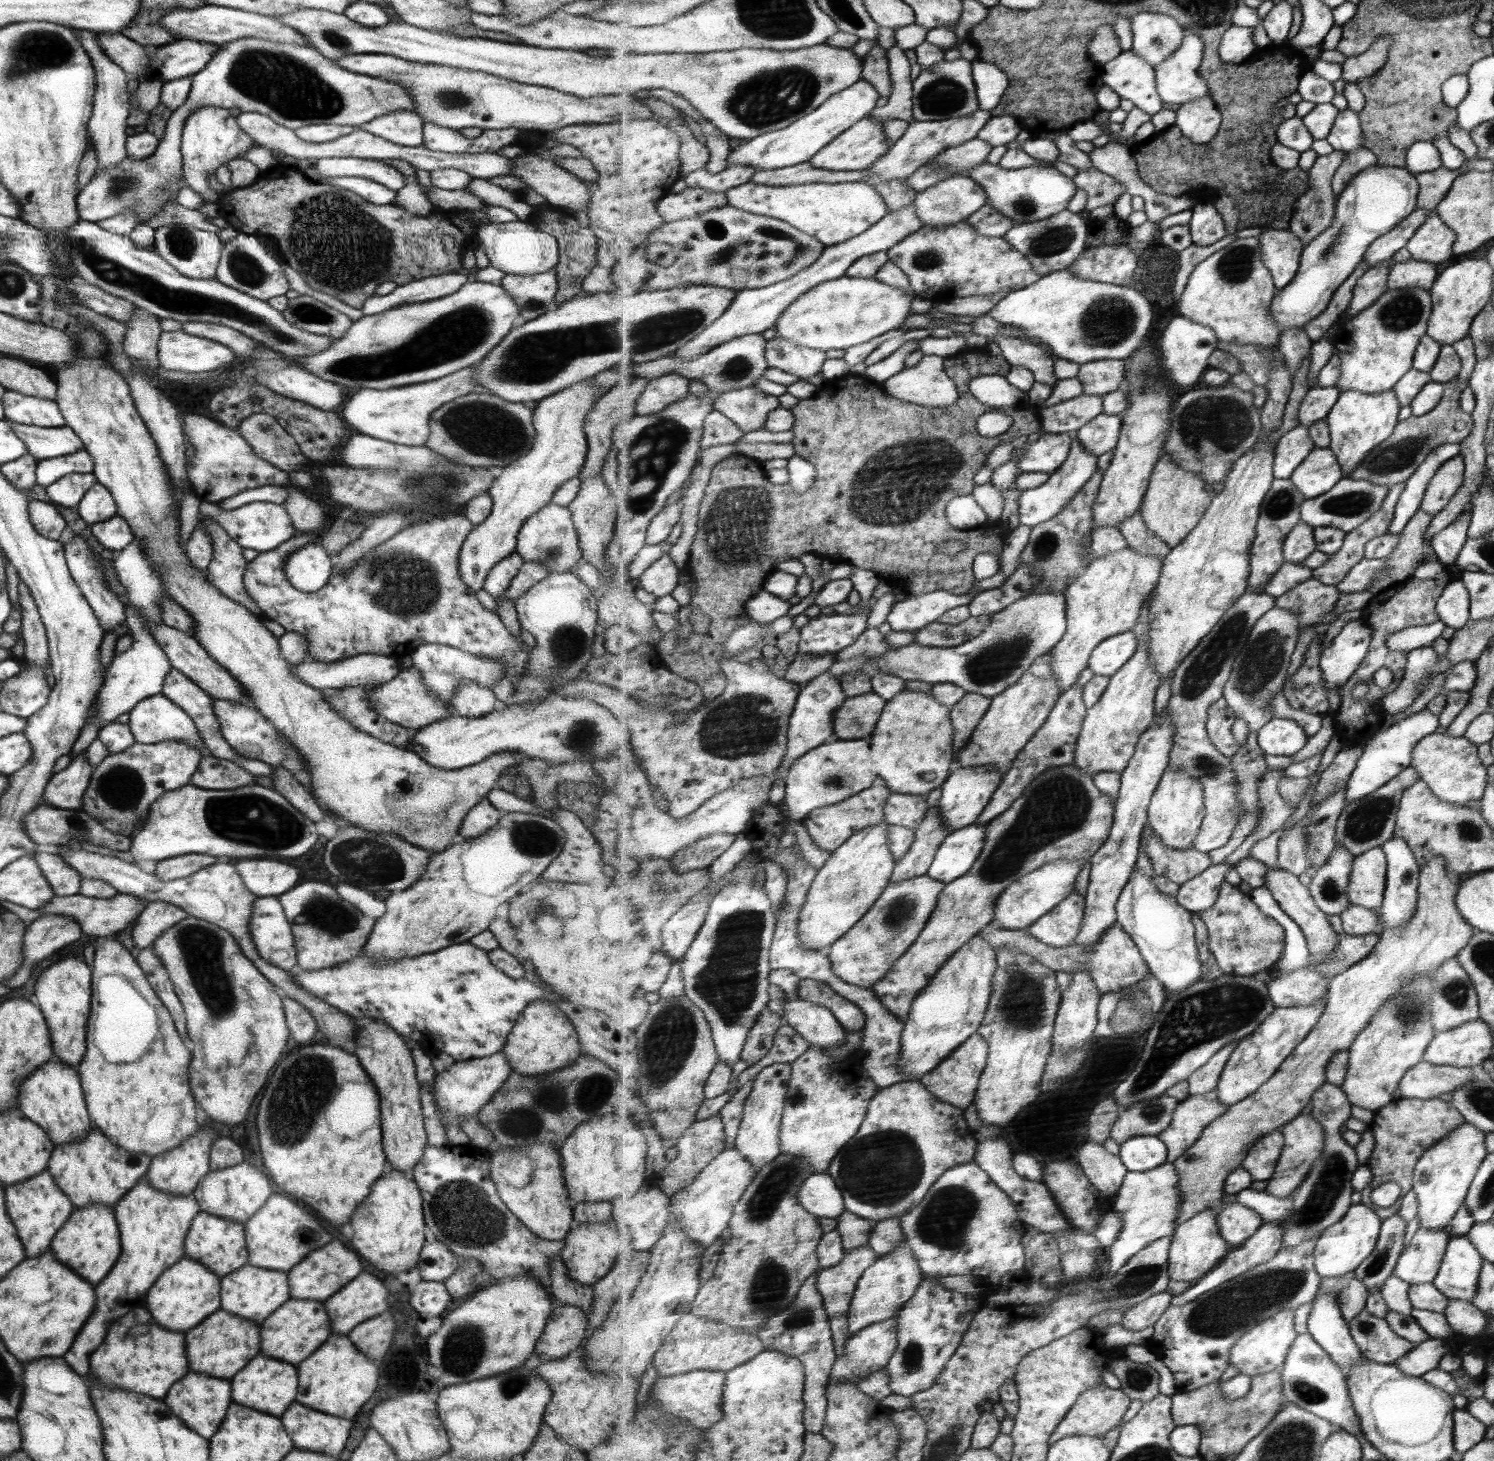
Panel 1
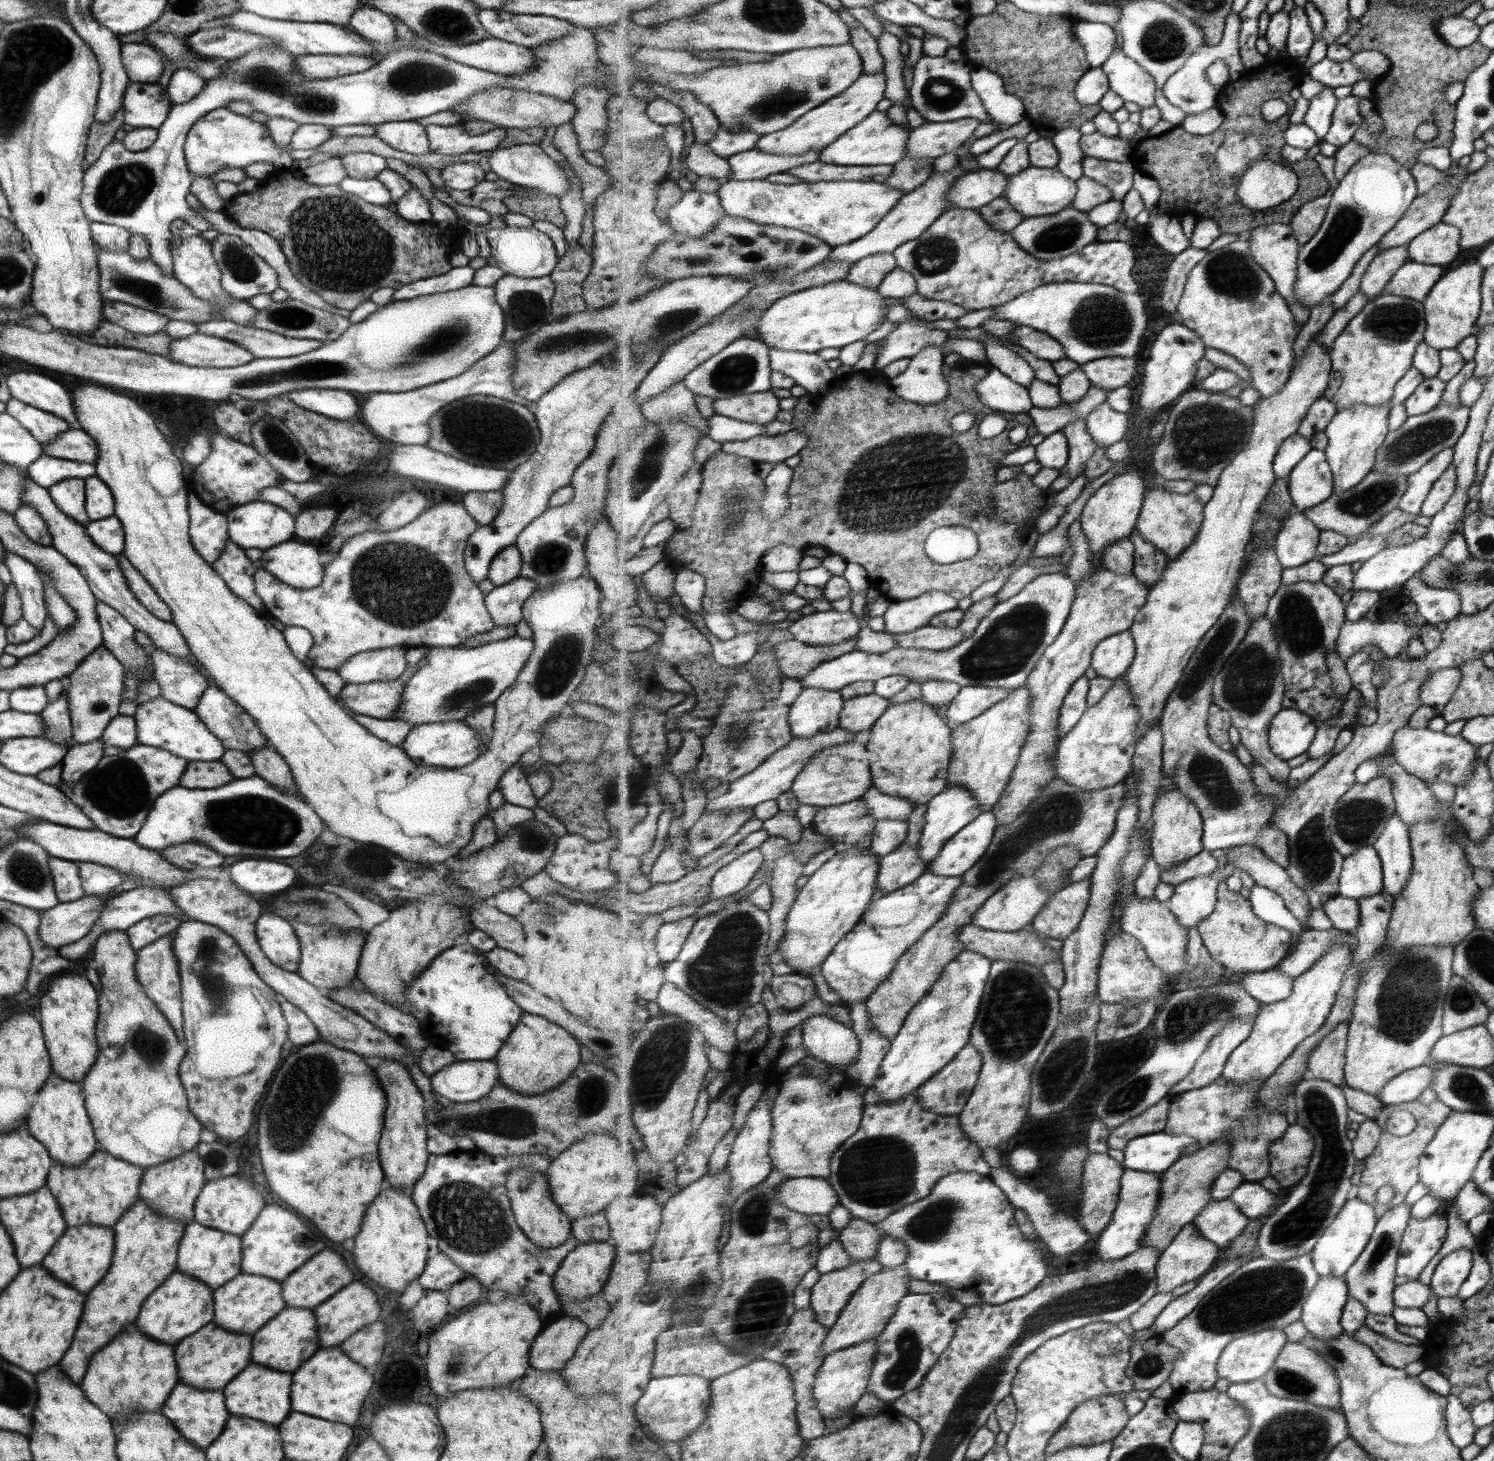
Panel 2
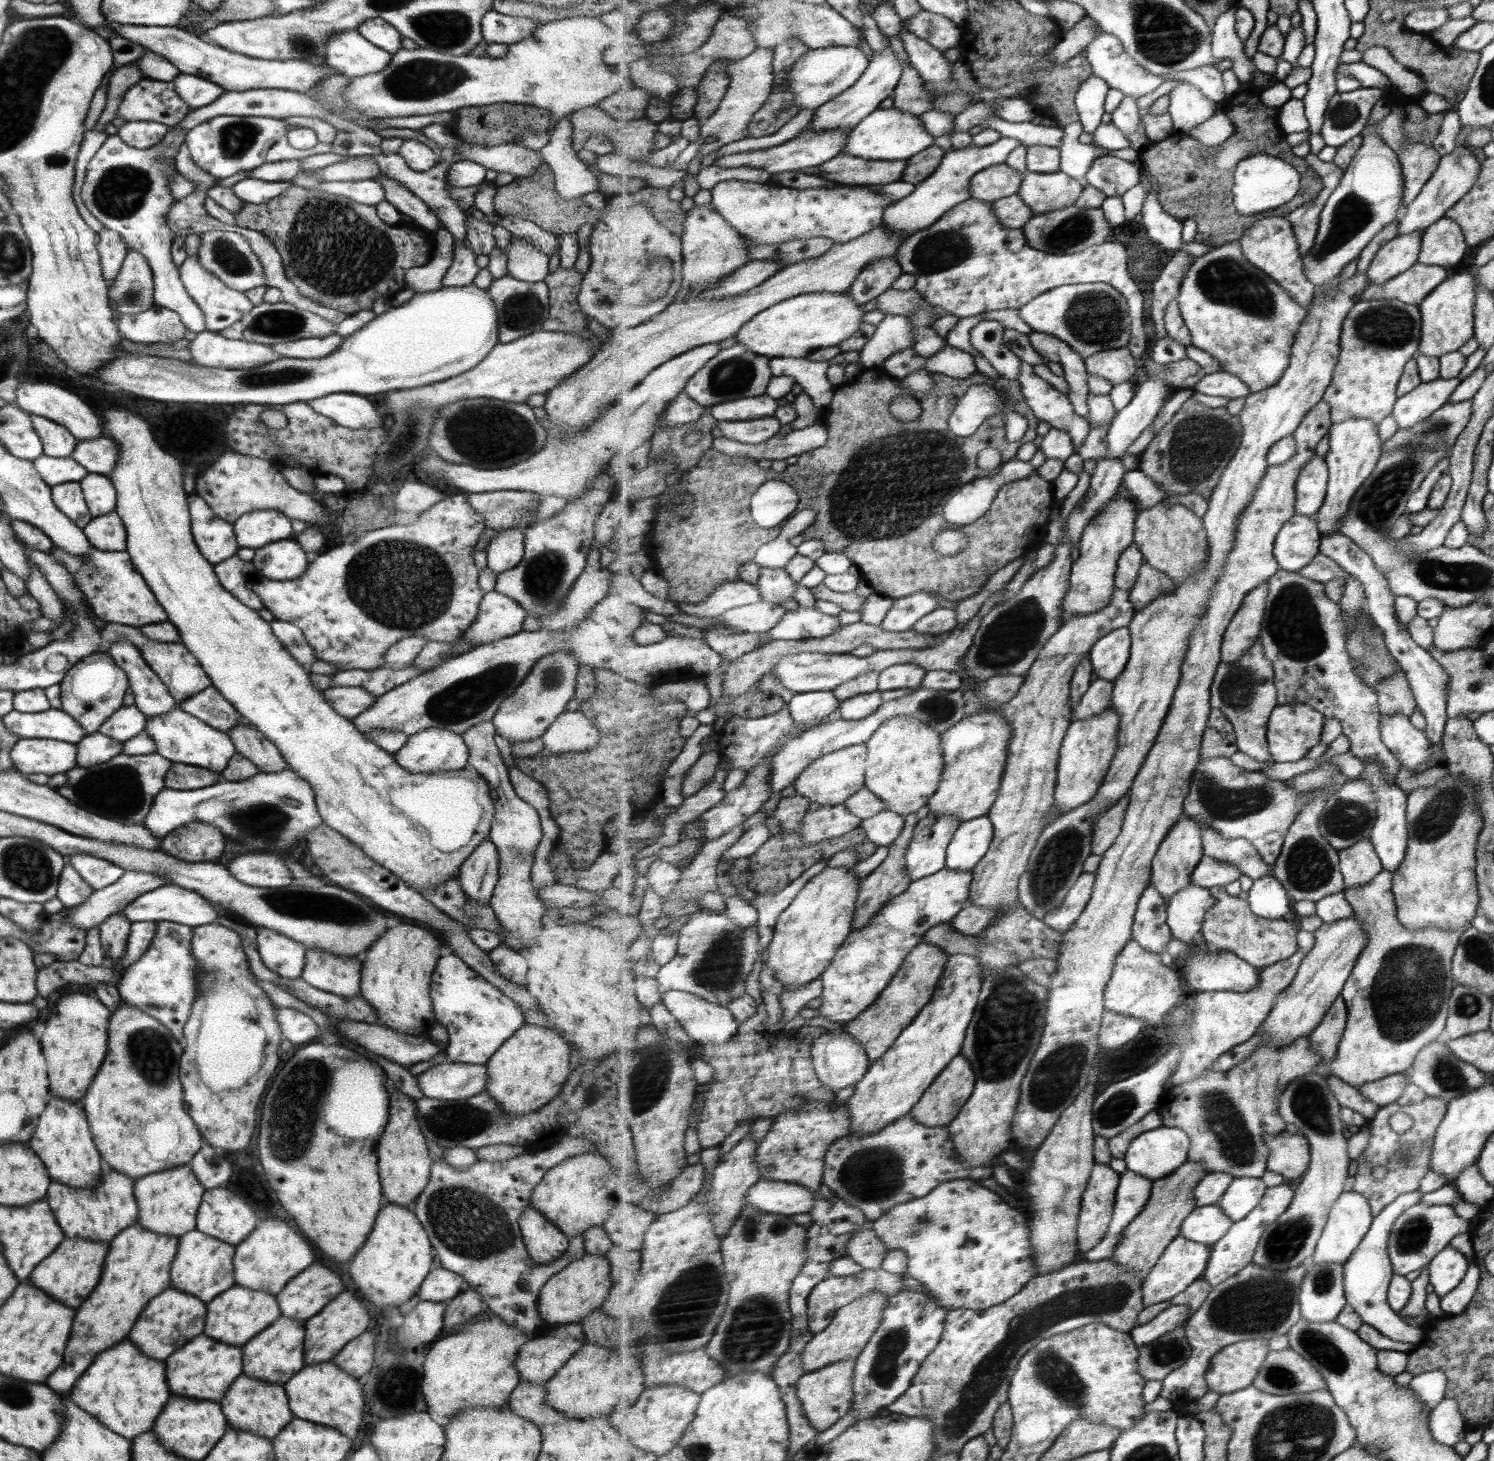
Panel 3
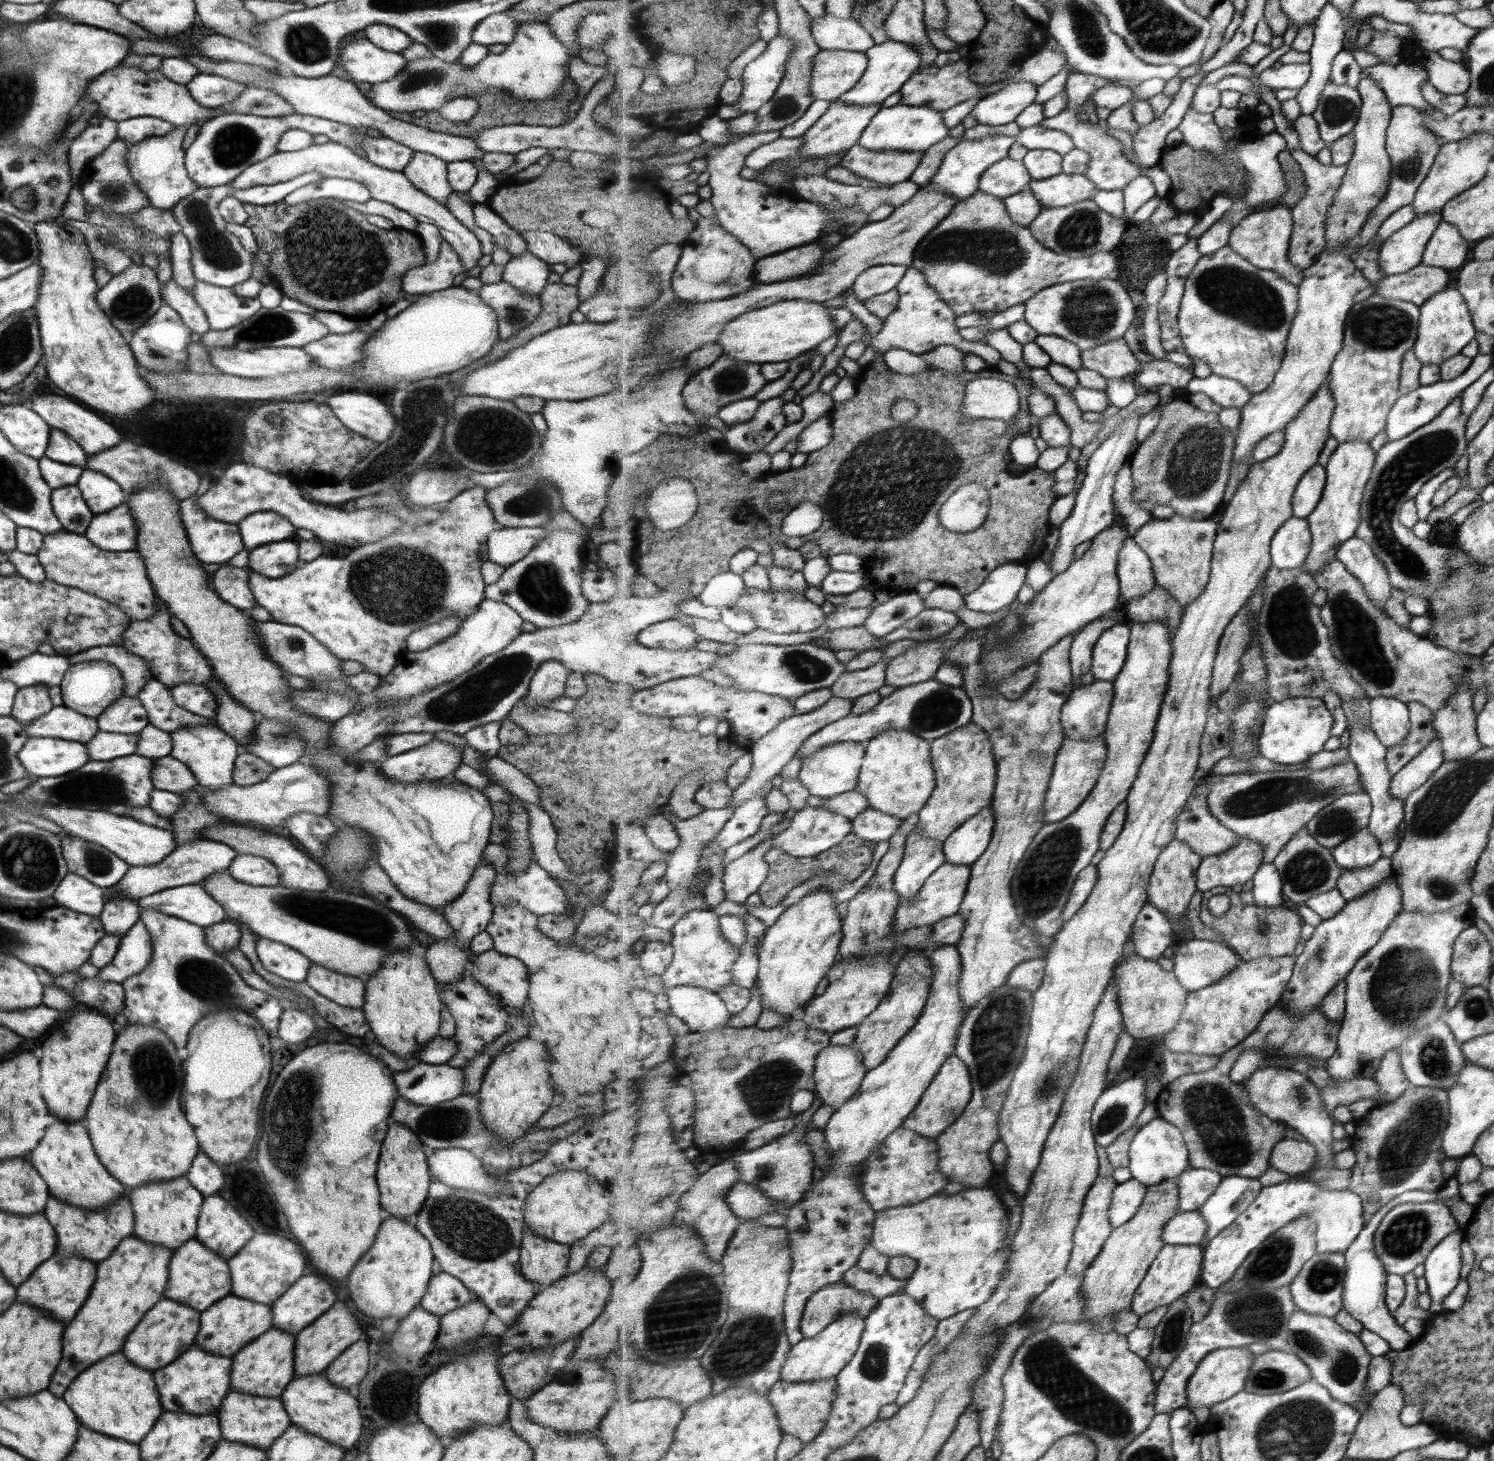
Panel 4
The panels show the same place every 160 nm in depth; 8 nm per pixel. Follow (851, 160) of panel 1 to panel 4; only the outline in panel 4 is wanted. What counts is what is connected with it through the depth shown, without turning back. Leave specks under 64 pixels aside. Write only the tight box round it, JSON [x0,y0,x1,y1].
[860,103,949,153]

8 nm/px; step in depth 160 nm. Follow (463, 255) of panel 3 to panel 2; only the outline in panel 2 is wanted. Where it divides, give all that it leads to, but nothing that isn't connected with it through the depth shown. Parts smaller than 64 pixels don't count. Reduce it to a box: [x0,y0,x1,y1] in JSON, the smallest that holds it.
[393,265,474,300]

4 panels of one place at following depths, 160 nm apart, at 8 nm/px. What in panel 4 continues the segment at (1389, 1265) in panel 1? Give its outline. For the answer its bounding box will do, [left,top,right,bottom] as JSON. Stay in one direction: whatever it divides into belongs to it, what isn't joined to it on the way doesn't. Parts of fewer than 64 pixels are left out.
[1343,1190,1438,1350]

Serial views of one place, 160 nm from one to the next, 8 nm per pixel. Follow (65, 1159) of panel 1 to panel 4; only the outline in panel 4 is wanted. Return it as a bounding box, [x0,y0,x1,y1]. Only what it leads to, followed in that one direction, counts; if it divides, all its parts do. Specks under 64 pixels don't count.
[43,1194,134,1262]

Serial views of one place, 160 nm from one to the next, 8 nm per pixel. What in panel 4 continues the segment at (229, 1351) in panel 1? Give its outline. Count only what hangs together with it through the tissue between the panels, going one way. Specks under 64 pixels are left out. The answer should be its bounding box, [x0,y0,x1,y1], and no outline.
[153,1348,231,1416]

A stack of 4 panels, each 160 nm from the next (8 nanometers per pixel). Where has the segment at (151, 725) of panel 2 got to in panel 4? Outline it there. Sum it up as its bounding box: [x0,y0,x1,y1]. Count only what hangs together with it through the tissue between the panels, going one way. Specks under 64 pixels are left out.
[169,726,240,791]

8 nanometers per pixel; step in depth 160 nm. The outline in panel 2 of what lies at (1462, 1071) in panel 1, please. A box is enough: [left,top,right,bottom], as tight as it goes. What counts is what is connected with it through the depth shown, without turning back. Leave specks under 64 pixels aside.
[1380,1063,1434,1106]

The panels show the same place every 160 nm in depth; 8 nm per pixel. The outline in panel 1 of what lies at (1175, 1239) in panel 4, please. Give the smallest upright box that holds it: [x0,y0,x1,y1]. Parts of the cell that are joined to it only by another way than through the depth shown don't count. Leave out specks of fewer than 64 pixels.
[1218,1202,1264,1247]

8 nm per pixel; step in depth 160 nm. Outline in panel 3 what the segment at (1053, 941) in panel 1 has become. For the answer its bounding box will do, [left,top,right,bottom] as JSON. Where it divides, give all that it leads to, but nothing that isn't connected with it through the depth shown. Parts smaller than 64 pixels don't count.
[1042,873,1096,933]

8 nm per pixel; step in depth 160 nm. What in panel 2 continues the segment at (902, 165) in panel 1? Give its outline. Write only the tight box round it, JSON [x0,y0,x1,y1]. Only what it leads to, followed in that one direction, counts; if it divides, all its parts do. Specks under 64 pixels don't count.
[904,118,981,158]

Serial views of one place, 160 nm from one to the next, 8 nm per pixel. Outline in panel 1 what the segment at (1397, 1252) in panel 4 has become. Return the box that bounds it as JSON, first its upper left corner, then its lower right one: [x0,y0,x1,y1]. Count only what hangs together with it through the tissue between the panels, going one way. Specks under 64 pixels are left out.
[1393,1226,1448,1286]

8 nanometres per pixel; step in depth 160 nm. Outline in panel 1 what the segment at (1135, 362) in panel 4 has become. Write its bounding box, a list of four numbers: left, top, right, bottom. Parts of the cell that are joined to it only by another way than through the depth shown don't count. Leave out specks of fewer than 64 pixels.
[1077,359,1126,397]

